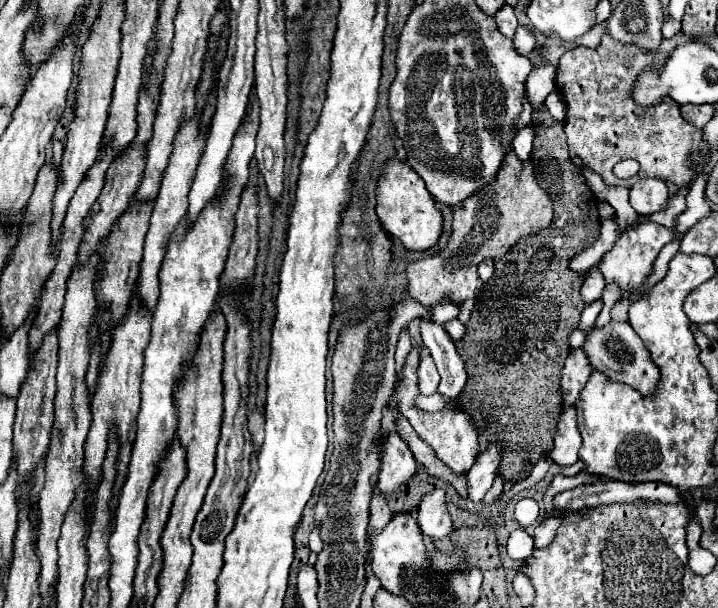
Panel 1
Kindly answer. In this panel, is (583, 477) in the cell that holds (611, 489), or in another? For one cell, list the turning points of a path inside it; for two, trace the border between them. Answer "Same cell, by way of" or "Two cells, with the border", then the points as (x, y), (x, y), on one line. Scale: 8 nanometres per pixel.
Two cells, with the border (558, 510), (553, 503), (554, 497), (557, 494), (565, 490), (573, 490), (573, 488), (581, 486), (581, 484), (593, 483), (597, 480)

